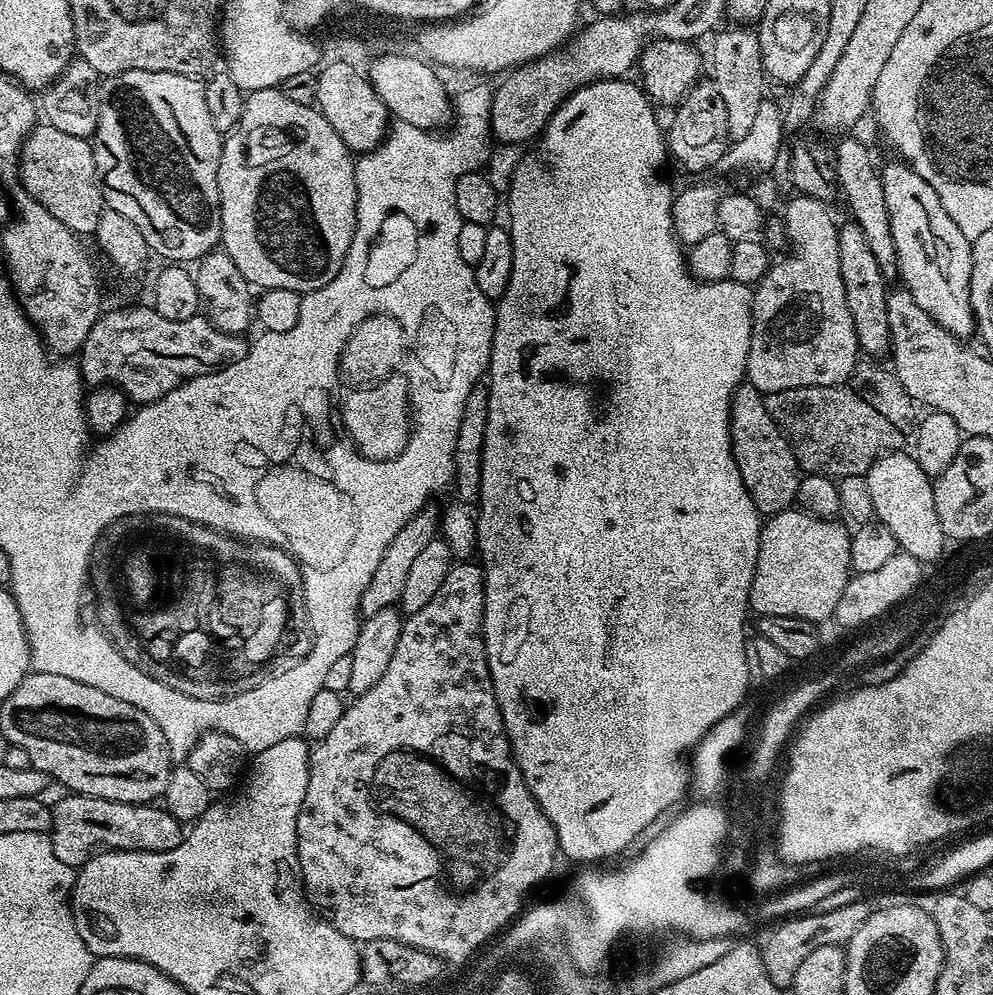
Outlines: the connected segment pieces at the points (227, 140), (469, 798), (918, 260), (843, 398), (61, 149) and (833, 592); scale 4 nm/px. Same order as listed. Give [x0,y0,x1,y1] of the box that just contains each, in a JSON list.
[[218,88,356,294],[296,563,557,964],[880,162,977,338],[765,386,901,476],[19,122,106,234],[748,506,853,622]]

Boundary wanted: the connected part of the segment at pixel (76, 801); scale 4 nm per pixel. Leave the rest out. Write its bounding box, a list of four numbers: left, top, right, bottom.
[51,794,186,856]

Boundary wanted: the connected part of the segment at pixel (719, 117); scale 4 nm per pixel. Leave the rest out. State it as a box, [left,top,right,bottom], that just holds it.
[666,80,729,172]

